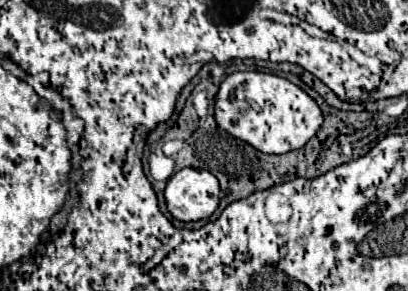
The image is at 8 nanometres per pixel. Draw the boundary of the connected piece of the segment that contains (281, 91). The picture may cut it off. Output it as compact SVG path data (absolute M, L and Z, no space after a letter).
M245 71L229 75L215 99L215 119L233 137L253 145L263 153L289 153L301 149L321 127L323 113L313 97L295 83L261 71Z

